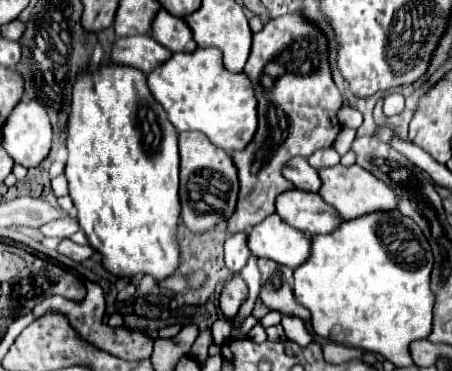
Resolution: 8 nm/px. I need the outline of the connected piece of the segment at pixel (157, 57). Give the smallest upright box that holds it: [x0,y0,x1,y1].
[112,35,172,73]

